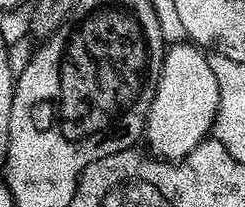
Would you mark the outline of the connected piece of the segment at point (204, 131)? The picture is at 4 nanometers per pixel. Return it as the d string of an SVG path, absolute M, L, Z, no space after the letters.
M174 43L166 50L166 58L162 64L162 74L150 114L146 116L145 144L150 144L149 152L163 160L179 162L187 157L200 142L207 140L214 128L214 120L218 115L220 91L216 83L216 75L212 75L210 57L199 46L193 43Z

